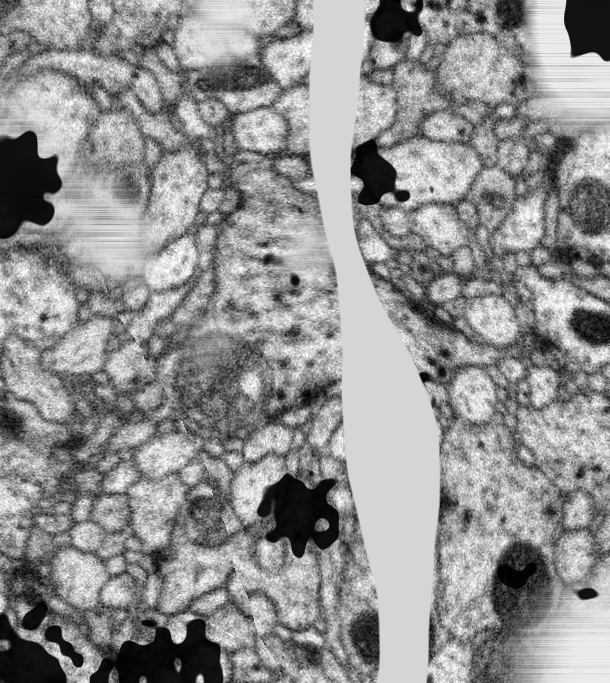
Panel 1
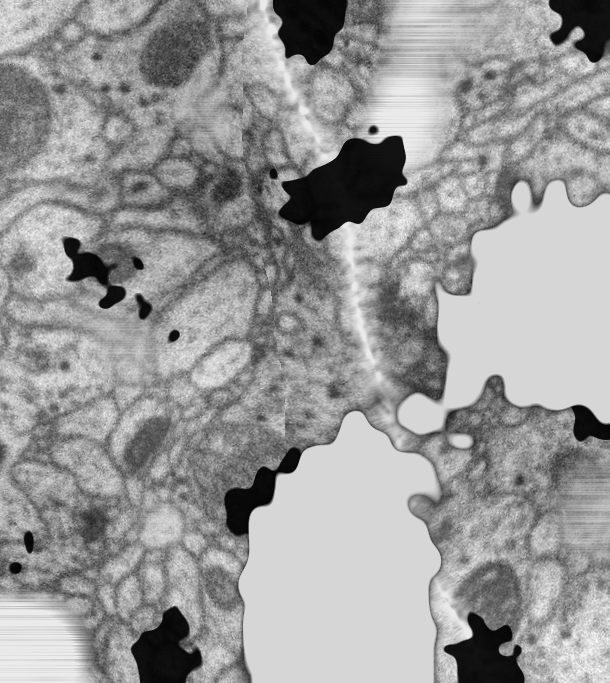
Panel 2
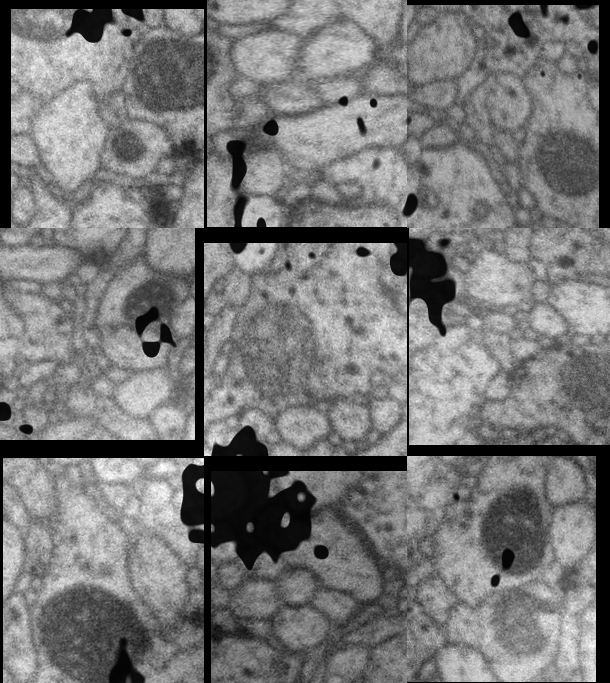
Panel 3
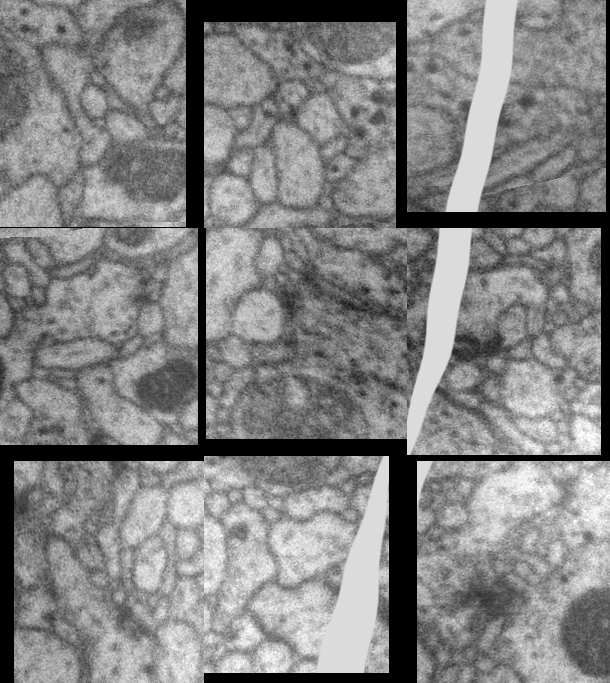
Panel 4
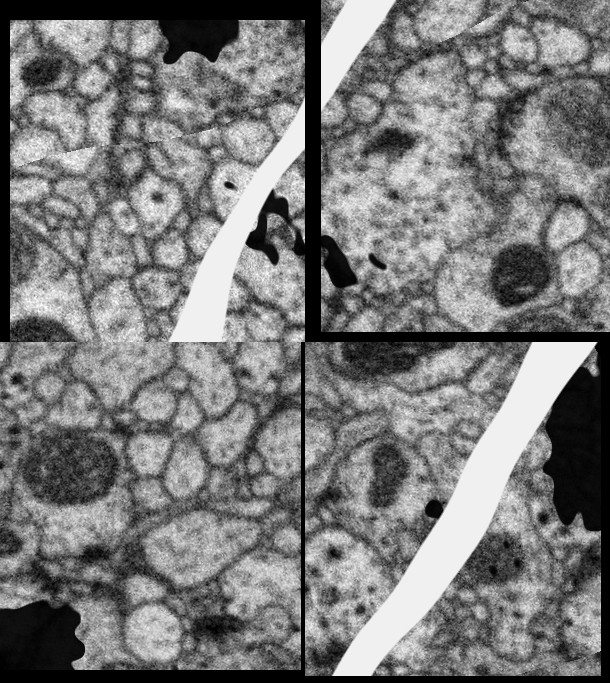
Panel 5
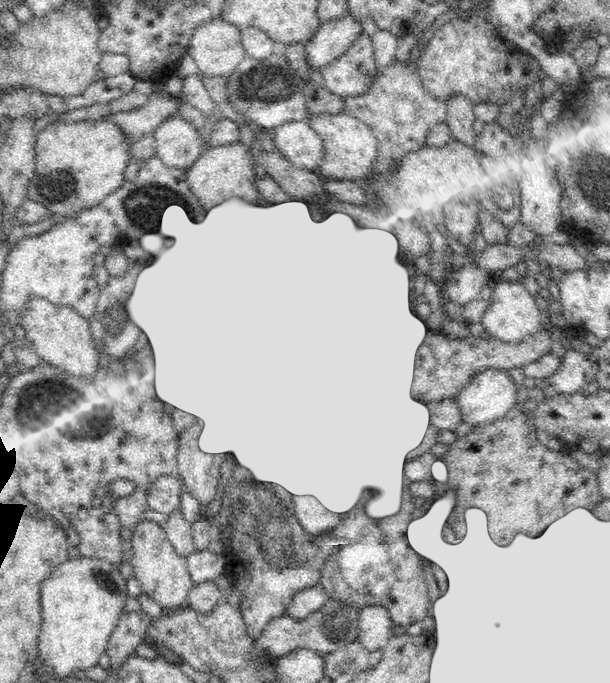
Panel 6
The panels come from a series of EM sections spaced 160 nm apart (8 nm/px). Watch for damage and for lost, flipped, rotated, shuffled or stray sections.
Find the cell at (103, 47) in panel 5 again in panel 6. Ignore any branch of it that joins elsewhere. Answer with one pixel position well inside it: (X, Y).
(221, 175)

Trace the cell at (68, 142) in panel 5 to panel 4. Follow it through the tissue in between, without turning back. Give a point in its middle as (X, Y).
(130, 425)

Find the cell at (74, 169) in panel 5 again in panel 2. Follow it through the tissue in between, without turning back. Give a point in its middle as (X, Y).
(163, 526)

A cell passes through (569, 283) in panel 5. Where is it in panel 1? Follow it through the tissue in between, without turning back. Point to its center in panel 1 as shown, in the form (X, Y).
(576, 552)

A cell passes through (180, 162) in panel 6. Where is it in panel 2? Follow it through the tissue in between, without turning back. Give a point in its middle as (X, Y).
(181, 174)

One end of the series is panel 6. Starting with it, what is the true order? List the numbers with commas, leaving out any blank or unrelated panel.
6, 1, 2, 4, 3, 5

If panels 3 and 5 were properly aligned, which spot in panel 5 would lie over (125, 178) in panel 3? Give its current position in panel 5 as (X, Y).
(8, 561)

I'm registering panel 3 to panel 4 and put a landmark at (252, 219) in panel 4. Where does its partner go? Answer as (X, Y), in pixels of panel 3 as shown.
(327, 76)

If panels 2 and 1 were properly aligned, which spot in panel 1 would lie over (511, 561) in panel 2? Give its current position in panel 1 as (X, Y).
(535, 547)

